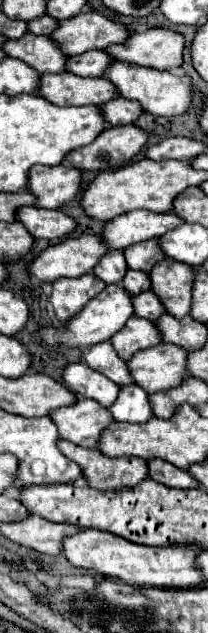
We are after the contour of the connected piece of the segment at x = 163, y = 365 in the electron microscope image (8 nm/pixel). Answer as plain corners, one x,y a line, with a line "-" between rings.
163,342
137,352
127,364
135,384
153,394
161,390
171,390
173,386
185,382
185,378
189,376
189,372
185,370
187,354
187,350

